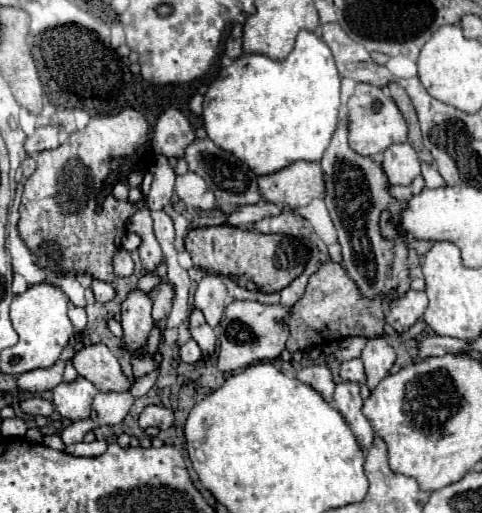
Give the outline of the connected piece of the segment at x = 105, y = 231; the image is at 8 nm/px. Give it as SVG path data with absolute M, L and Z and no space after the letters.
M127 108L127 110L123 110L123 112L119 112L119 114L113 114L113 116L93 116L93 118L89 120L89 124L87 124L83 130L77 130L77 132L69 134L69 138L67 138L59 148L55 148L55 150L45 150L45 152L39 154L39 158L37 158L37 170L27 178L25 190L23 190L23 198L21 198L21 206L19 206L19 216L21 216L21 218L19 218L19 236L25 240L25 246L27 246L27 248L33 252L33 256L37 258L37 264L41 264L45 270L55 272L57 276L63 276L63 274L67 272L67 274L91 274L93 278L103 280L103 282L113 282L113 280L115 280L111 260L113 260L115 252L117 252L119 246L121 246L121 238L123 238L123 234L125 234L125 224L127 224L127 220L135 214L135 204L131 204L131 202L127 202L127 200L125 200L125 202L121 202L121 200L101 200L101 202L97 202L97 194L99 194L99 190L101 190L101 186L103 186L103 182L105 182L105 178L107 178L107 174L109 174L109 162L111 162L113 158L119 158L119 156L131 156L139 146L145 144L147 132L149 132L149 124L147 124L145 116L143 116L139 110Z

